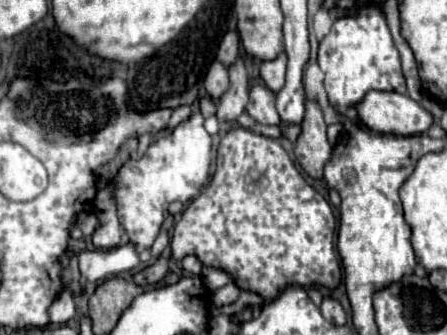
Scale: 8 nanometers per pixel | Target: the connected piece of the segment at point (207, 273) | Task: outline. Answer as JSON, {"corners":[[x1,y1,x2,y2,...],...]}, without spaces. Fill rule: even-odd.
{"corners":[[203,267,201,279,203,279,203,285,207,289,213,289,213,291,227,285,227,283,231,283,231,277,227,273,223,273,221,269,213,269,213,267]]}

